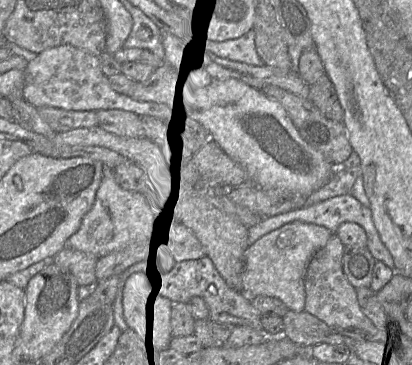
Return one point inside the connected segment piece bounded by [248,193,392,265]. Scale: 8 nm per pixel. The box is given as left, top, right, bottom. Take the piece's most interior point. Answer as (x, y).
(330, 213)

